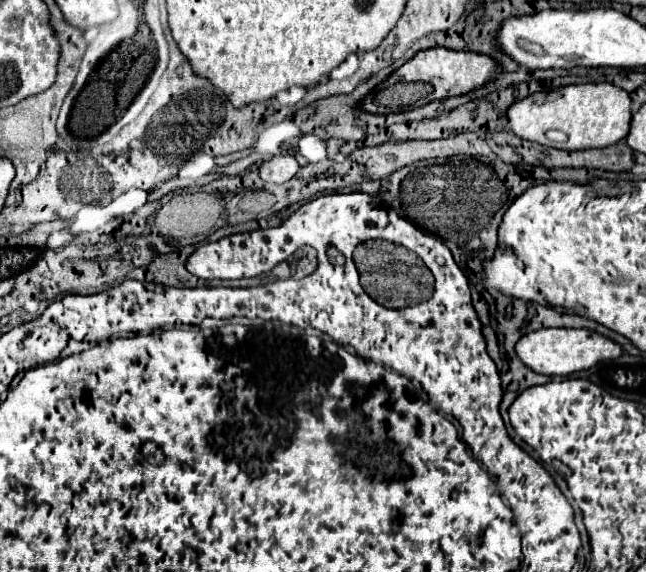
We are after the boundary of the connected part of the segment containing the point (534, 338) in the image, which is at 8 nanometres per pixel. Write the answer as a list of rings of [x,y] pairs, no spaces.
[[[539,329],[527,333],[519,339],[515,347],[519,359],[537,373],[543,375],[569,375],[593,367],[605,359],[617,359],[621,355],[621,345],[609,337],[603,337],[589,329]]]

